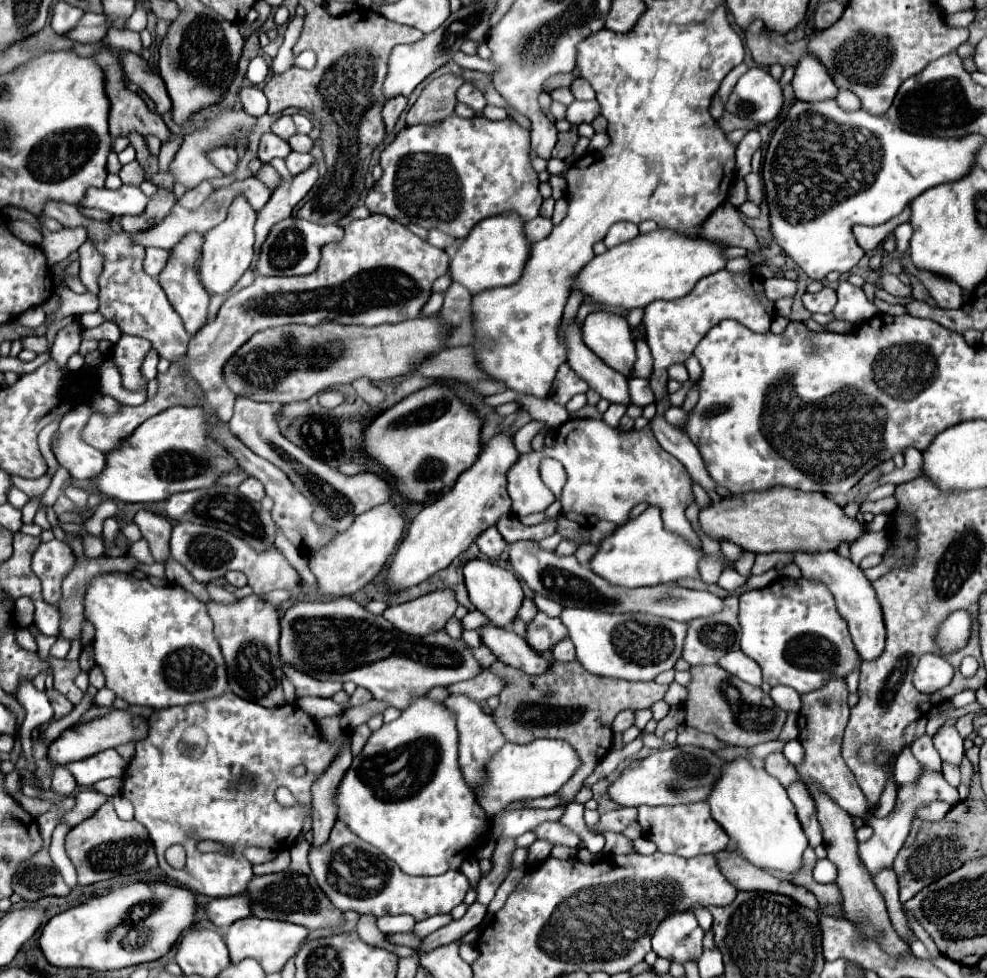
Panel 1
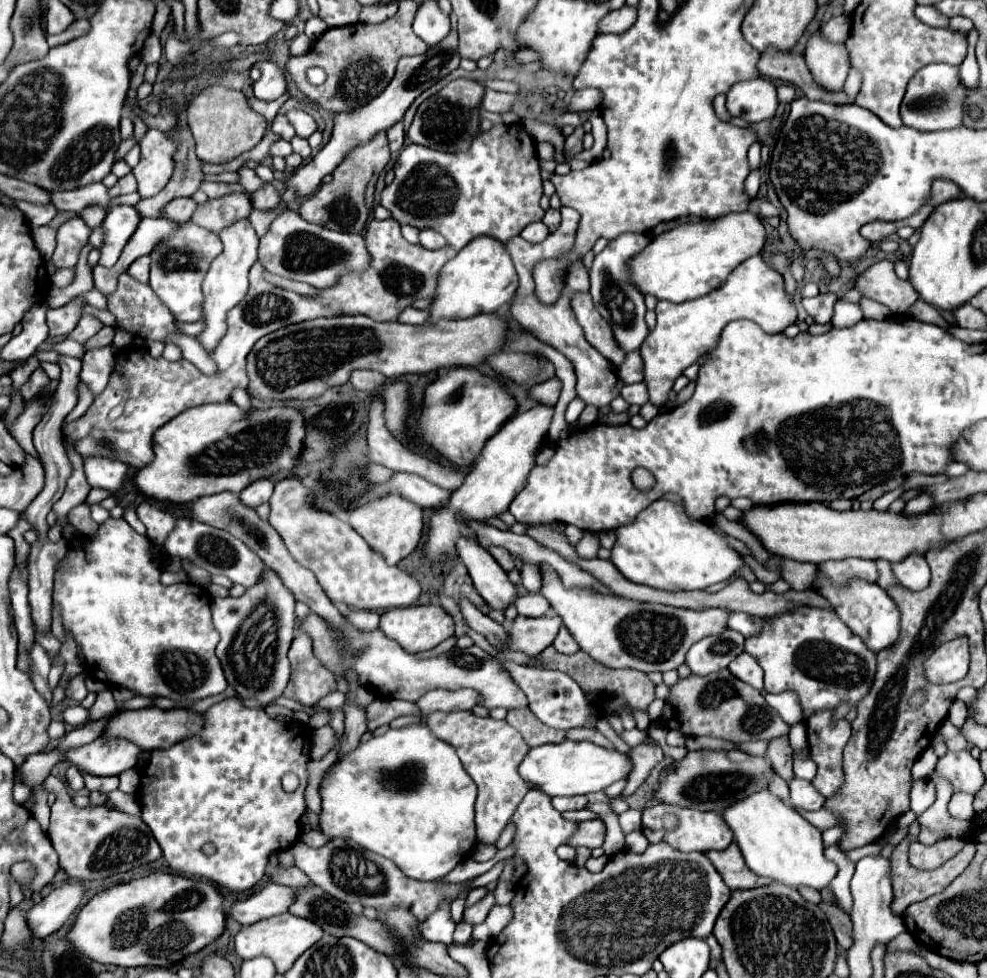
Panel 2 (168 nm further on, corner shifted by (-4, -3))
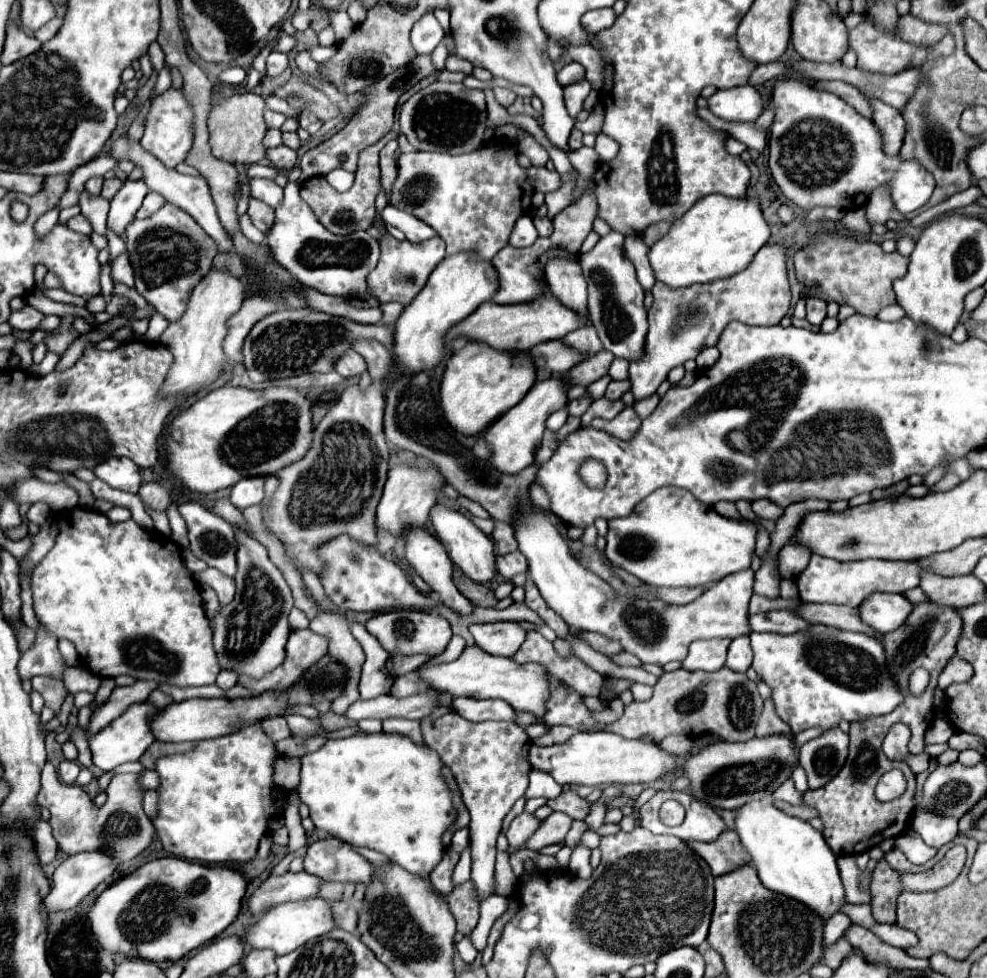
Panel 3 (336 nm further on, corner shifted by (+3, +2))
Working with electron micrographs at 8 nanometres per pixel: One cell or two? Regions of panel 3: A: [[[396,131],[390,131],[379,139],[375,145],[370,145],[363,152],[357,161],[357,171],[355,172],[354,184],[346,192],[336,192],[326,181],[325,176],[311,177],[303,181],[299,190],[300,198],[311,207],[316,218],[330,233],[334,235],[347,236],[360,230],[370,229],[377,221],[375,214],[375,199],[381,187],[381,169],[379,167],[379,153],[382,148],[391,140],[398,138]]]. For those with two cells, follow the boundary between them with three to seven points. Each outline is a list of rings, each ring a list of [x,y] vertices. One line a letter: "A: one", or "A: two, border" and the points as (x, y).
A: one

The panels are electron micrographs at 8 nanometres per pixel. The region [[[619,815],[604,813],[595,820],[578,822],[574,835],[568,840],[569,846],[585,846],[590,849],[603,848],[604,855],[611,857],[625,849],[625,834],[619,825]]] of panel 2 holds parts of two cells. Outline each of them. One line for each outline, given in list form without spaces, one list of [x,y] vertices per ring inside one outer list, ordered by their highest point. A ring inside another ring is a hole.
[[[607,812],[598,816],[603,824],[605,824],[605,840],[603,840],[602,848],[604,855],[611,857],[617,852],[625,849],[625,834],[619,825],[619,815],[614,812]]]
[[[599,817],[595,820],[578,822],[574,835],[568,840],[569,846],[574,848],[585,846],[590,849],[601,847],[607,832],[603,823]]]

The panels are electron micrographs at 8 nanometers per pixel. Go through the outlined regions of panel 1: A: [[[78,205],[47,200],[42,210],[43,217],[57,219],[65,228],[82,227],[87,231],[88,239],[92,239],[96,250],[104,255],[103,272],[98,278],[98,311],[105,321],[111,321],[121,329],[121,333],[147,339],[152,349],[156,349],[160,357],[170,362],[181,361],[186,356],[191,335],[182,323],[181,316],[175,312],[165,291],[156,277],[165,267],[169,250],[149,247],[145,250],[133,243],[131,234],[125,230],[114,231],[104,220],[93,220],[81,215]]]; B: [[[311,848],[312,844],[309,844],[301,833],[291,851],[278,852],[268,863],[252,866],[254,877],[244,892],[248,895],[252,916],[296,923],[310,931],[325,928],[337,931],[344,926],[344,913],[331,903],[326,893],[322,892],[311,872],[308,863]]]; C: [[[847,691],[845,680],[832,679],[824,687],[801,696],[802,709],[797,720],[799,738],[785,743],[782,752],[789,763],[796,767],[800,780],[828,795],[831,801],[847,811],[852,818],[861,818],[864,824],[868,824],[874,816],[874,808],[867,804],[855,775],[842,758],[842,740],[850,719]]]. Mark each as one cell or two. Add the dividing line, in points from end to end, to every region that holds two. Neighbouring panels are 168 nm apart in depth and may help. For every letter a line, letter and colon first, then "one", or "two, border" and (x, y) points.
A: two, border (146, 250), (142, 258), (142, 269), (155, 278)
B: two, border (291, 851), (291, 860), (284, 870), (254, 876)
C: two, border (798, 739), (803, 748), (804, 757), (802, 762), (796, 767)

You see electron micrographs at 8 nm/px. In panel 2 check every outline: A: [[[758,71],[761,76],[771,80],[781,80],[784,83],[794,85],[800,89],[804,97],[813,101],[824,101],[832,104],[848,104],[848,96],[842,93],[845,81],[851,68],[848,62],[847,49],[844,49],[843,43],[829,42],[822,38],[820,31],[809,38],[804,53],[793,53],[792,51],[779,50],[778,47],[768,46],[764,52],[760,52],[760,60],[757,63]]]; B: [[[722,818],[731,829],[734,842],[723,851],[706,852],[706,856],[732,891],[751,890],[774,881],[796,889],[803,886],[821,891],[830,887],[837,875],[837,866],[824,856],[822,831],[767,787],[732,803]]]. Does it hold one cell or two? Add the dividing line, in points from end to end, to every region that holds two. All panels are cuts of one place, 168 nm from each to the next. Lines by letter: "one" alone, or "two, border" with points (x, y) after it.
A: two, border (804, 53), (804, 61), (812, 79), (828, 91), (841, 91)
B: two, border (734, 840), (745, 864), (754, 873), (768, 876), (773, 881)

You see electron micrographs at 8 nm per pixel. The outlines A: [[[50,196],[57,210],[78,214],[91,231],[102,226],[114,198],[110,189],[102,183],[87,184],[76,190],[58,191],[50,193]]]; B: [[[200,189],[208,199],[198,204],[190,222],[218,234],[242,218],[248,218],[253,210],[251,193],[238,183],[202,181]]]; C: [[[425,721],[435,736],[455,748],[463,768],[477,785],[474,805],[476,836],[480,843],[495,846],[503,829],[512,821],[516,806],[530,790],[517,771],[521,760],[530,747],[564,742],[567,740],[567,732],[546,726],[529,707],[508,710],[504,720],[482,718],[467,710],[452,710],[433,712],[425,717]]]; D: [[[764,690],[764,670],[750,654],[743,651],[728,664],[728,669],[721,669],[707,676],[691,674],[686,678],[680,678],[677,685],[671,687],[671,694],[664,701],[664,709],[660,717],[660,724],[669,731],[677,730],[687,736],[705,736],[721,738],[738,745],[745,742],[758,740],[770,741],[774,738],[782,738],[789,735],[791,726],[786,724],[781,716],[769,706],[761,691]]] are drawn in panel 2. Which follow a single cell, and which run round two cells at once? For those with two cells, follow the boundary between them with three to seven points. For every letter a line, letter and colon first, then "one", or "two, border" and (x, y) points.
A: two, border (105, 211), (98, 205), (89, 205), (79, 214)
B: two, border (243, 191), (233, 190), (221, 196), (208, 199)
C: two, border (504, 720), (518, 733), (530, 746)
D: two, border (728, 668), (734, 675), (760, 691)

